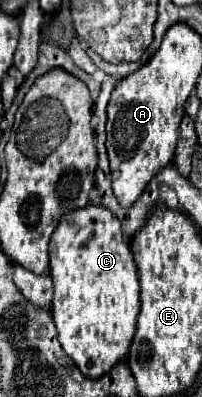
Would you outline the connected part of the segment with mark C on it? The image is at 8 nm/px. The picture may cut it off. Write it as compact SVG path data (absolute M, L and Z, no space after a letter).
M93 204L69 212L61 218L57 230L51 236L49 256L49 276L53 278L55 286L51 316L57 326L59 342L63 350L73 358L81 374L87 378L101 378L101 374L107 374L117 362L127 358L139 316L139 278L131 248L121 232L121 222L117 222L117 218L103 206Z

